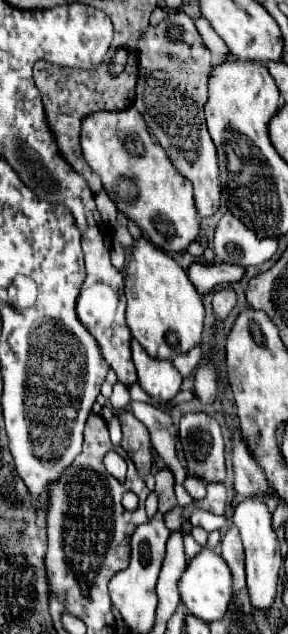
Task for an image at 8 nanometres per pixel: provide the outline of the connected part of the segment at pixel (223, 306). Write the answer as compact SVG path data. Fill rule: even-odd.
M222 288L220 292L216 292L212 301L216 318L226 318L226 314L234 308L234 304L236 304L236 292L232 288Z

